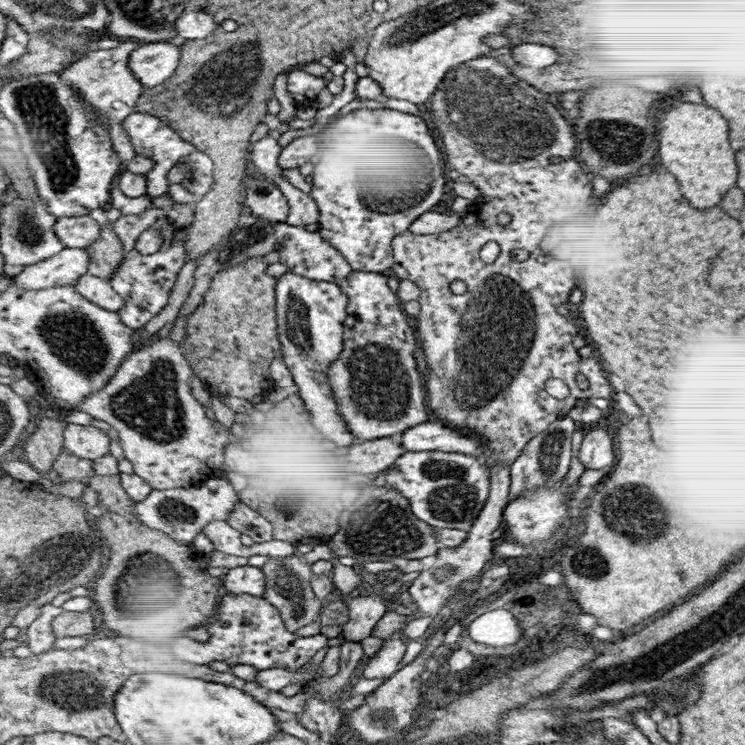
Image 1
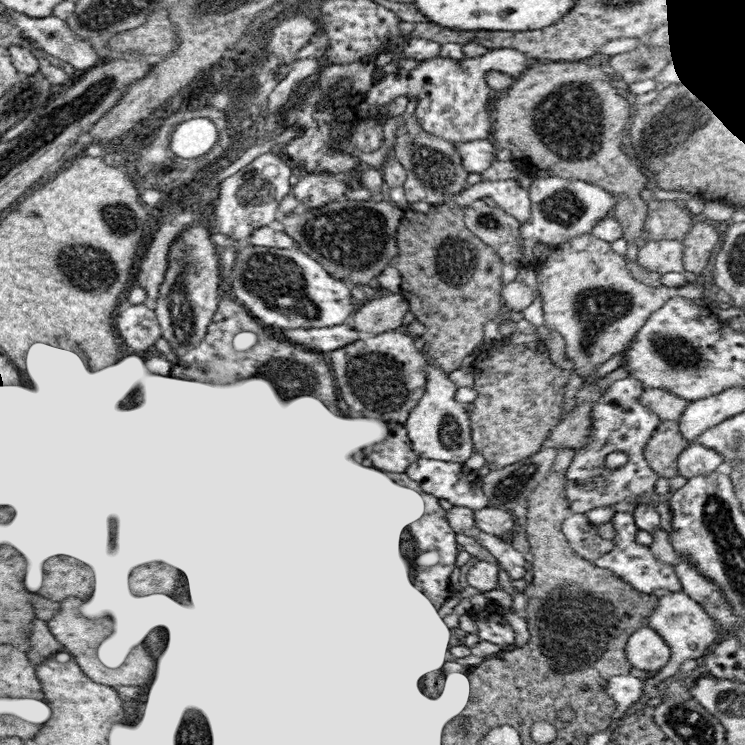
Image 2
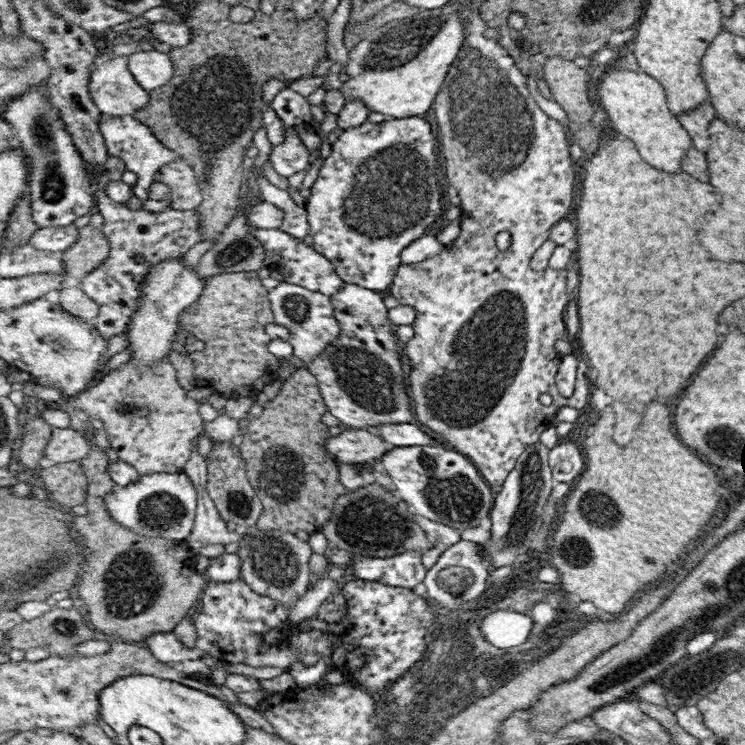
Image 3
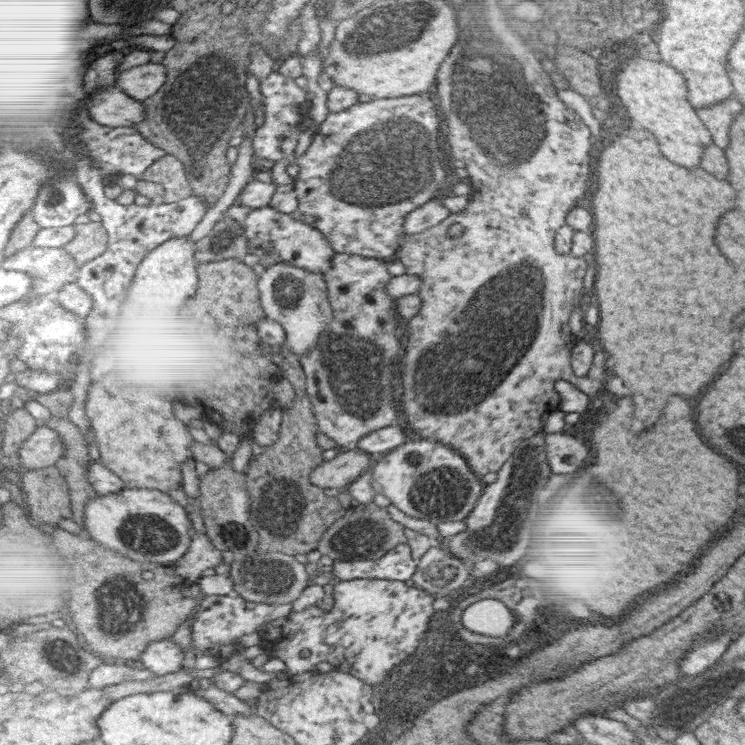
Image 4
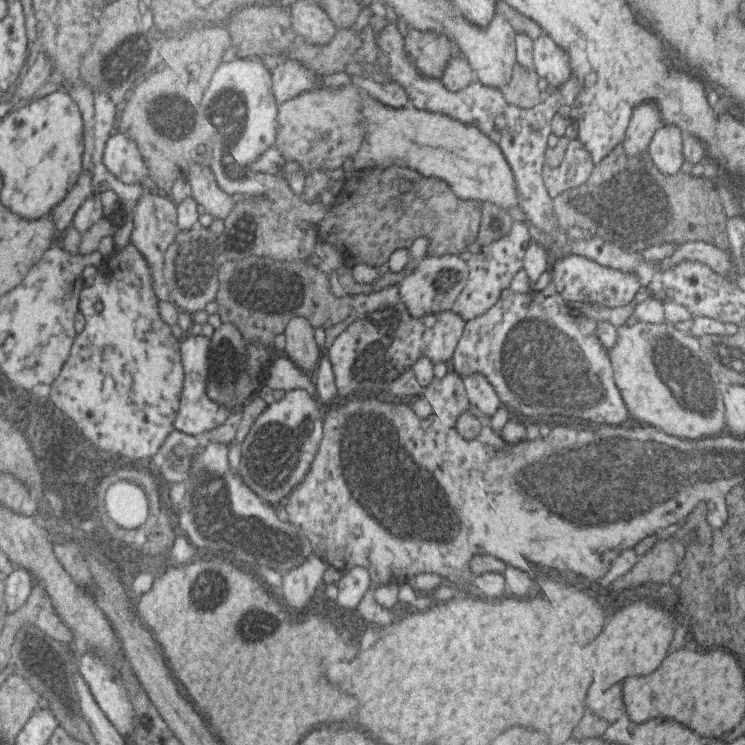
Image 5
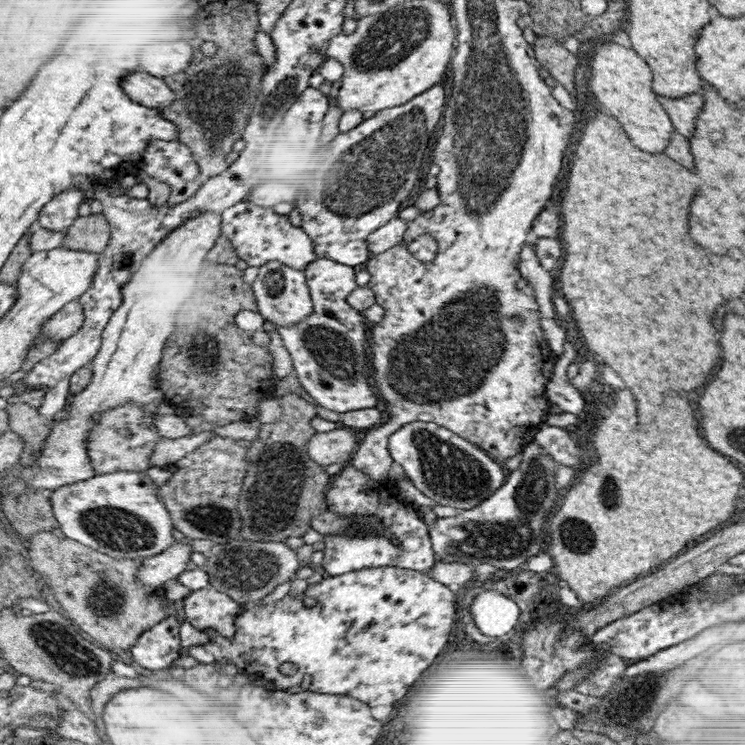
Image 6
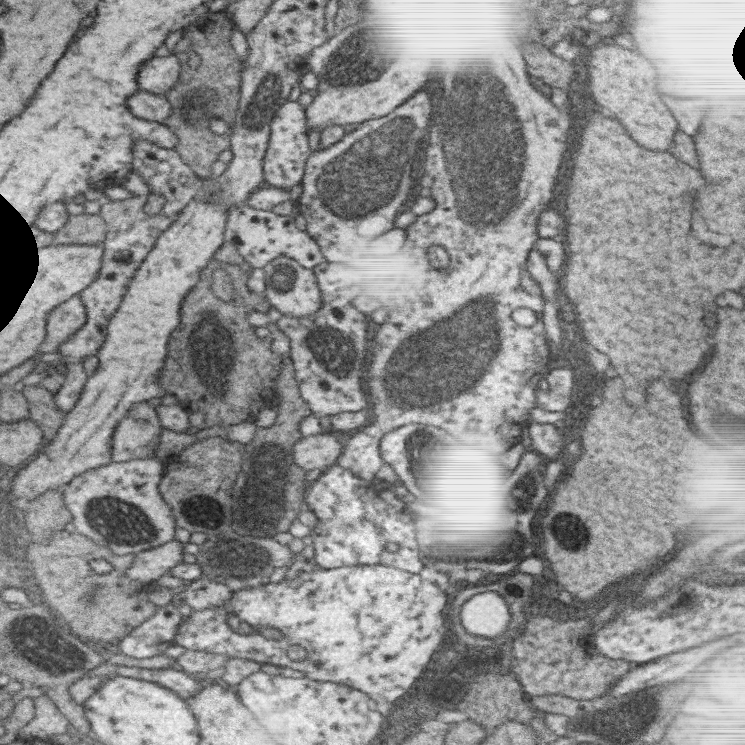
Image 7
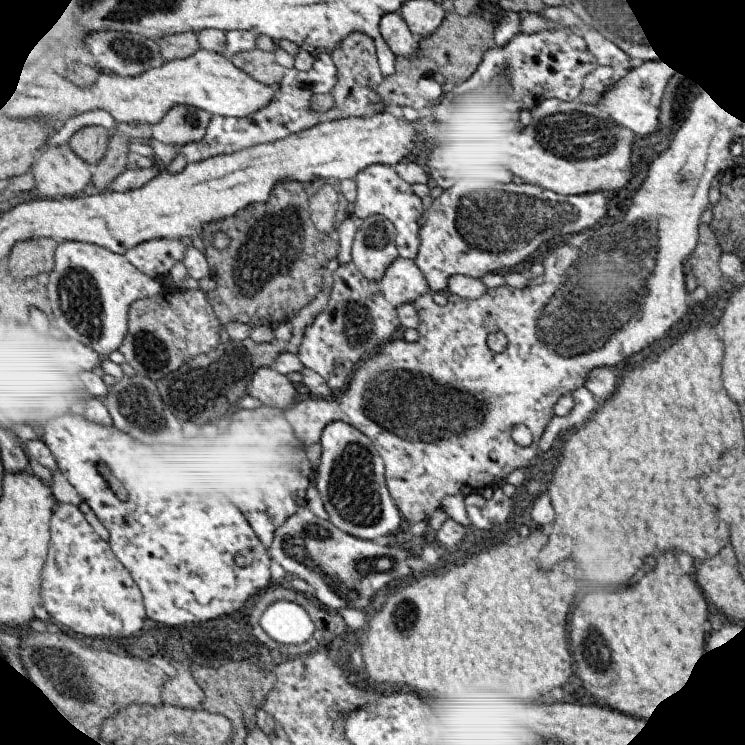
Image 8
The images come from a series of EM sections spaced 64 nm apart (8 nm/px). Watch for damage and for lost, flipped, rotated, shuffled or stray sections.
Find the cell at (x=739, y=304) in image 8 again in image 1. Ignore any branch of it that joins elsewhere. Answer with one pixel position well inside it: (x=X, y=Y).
(x=696, y=141)

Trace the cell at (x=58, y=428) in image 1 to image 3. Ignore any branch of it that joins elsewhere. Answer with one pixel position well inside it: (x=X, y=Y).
(x=33, y=451)

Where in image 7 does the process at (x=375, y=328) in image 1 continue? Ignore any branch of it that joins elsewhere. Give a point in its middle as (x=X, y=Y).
(x=330, y=351)

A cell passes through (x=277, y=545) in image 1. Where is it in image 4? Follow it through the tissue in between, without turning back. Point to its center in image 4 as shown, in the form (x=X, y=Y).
(x=203, y=556)

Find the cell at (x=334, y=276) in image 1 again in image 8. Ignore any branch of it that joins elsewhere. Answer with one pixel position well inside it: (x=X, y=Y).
(x=380, y=190)

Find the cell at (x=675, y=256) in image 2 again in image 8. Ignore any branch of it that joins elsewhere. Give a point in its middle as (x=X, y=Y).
(x=59, y=172)

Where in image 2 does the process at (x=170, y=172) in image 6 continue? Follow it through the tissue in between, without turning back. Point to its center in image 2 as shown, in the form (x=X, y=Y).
(x=579, y=534)

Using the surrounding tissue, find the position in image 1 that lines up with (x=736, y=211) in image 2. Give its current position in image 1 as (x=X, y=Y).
(x=2, y=471)

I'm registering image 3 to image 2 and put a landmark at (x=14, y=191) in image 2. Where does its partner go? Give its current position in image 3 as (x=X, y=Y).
(x=686, y=588)

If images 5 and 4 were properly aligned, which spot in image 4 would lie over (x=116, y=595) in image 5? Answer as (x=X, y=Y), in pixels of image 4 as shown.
(x=590, y=631)

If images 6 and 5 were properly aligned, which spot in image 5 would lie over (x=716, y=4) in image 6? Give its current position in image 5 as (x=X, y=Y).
(x=719, y=738)

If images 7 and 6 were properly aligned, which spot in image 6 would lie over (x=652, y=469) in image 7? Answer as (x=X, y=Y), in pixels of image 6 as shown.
(x=657, y=476)

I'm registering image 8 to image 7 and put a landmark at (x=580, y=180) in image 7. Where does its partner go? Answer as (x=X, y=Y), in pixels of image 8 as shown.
(x=656, y=375)

